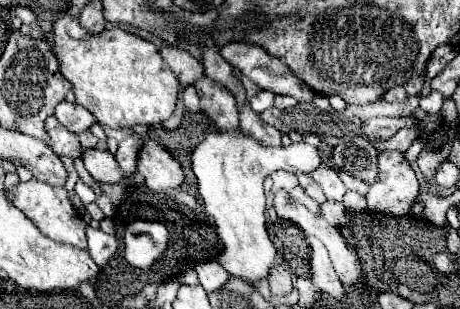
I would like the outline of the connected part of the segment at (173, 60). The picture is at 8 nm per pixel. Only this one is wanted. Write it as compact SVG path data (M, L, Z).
M164 46L160 48L160 54L166 60L166 64L170 66L170 70L176 74L182 86L188 86L194 80L198 80L200 76L204 76L204 66L194 56L190 56L186 50Z

